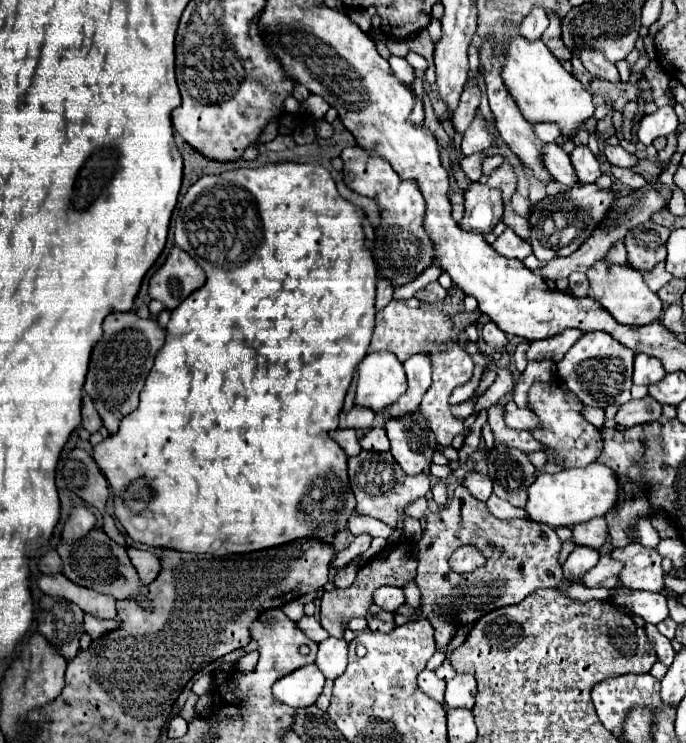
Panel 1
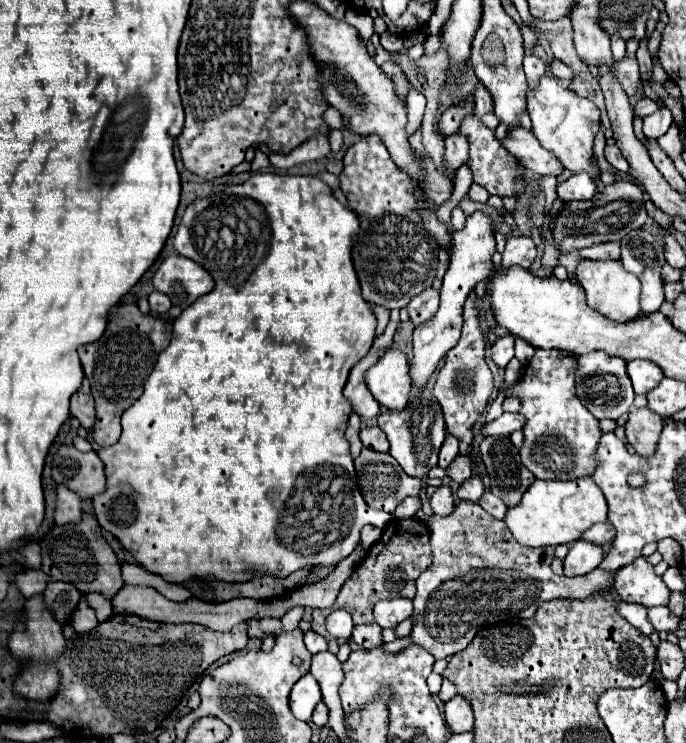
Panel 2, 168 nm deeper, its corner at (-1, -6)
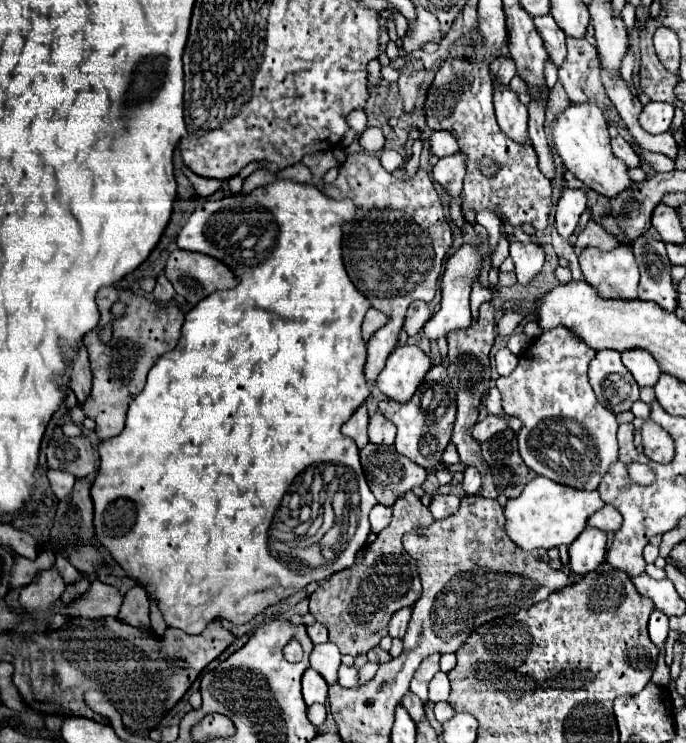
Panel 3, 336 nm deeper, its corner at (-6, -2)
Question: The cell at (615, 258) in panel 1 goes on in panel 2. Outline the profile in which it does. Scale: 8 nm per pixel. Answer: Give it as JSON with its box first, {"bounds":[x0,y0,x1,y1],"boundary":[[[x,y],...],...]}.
{"bounds":[579,242,619,260],"boundary":[[[619,242],[593,244],[591,248],[581,248],[579,254],[589,260],[619,260]]]}

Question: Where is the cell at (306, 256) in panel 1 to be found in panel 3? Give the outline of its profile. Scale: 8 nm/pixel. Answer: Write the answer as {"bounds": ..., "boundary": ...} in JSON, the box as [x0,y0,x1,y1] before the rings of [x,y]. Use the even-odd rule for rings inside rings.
{"bounds":[92,180,378,634],"boundary":[[[276,180],[272,184],[252,190],[250,194],[230,194],[222,200],[204,202],[200,208],[192,212],[192,216],[188,218],[188,222],[178,234],[178,246],[182,250],[200,252],[224,262],[238,278],[238,284],[230,290],[220,290],[206,296],[186,314],[186,322],[182,326],[182,336],[178,346],[172,352],[166,352],[154,364],[154,368],[148,372],[146,388],[130,402],[126,428],[114,440],[100,442],[98,446],[100,470],[92,484],[92,500],[94,500],[96,540],[100,540],[112,552],[114,560],[120,562],[120,566],[130,576],[134,576],[140,582],[148,582],[146,586],[156,598],[166,624],[180,628],[186,634],[202,632],[206,624],[214,618],[226,618],[234,624],[244,624],[264,608],[297,593],[306,584],[328,578],[338,570],[350,568],[354,564],[356,552],[364,546],[370,534],[368,512],[378,504],[378,500],[374,498],[374,494],[366,484],[354,440],[350,440],[340,432],[340,426],[352,416],[352,412],[356,412],[356,408],[370,394],[370,388],[366,388],[366,380],[362,380],[366,342],[362,340],[362,332],[360,332],[370,302],[362,296],[362,292],[356,290],[356,286],[348,278],[342,260],[342,236],[344,236],[342,226],[344,222],[354,220],[354,216],[356,216],[356,206],[352,204],[352,200],[334,200],[314,184]],[[314,494],[320,494],[320,504],[324,504],[326,498],[344,500],[344,518],[342,518],[344,544],[340,552],[334,556],[334,560],[326,560],[322,566],[314,566],[304,560],[306,554],[302,552],[302,548],[306,550],[306,544],[300,540],[300,536],[294,534],[294,526],[288,526],[288,522],[298,522],[302,504],[312,504]],[[272,586],[275,586],[275,589],[271,591],[278,593],[276,597],[256,595]]]}

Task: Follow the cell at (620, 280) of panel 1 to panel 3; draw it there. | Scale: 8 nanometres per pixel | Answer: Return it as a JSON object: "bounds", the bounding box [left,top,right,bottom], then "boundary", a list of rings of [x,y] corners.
{"bounds":[578,246,640,298],"boundary":[[[630,246],[614,248],[614,252],[586,248],[578,258],[584,280],[598,292],[600,298],[638,298],[640,274]]]}

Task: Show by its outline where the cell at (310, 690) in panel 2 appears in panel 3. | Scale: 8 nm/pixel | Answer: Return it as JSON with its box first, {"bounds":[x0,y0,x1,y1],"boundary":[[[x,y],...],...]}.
{"bounds":[302,668,328,706],"boundary":[[[308,668],[302,676],[302,694],[304,694],[306,706],[312,706],[316,702],[324,704],[328,694],[328,684],[322,680],[322,676],[318,676],[318,672]]]}

